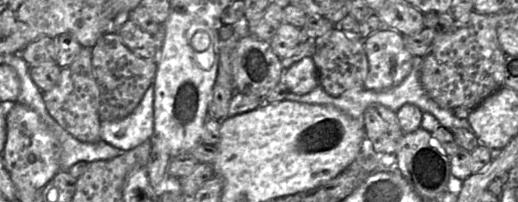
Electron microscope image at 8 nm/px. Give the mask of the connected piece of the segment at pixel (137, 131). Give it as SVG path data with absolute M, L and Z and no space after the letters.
M151 84L136 108L119 120L102 120L100 138L122 151L132 149L152 137L154 87Z

